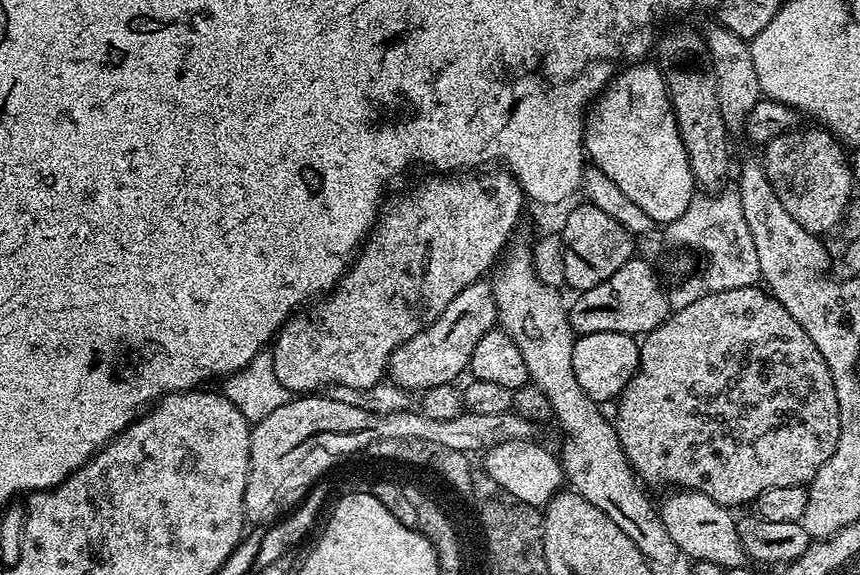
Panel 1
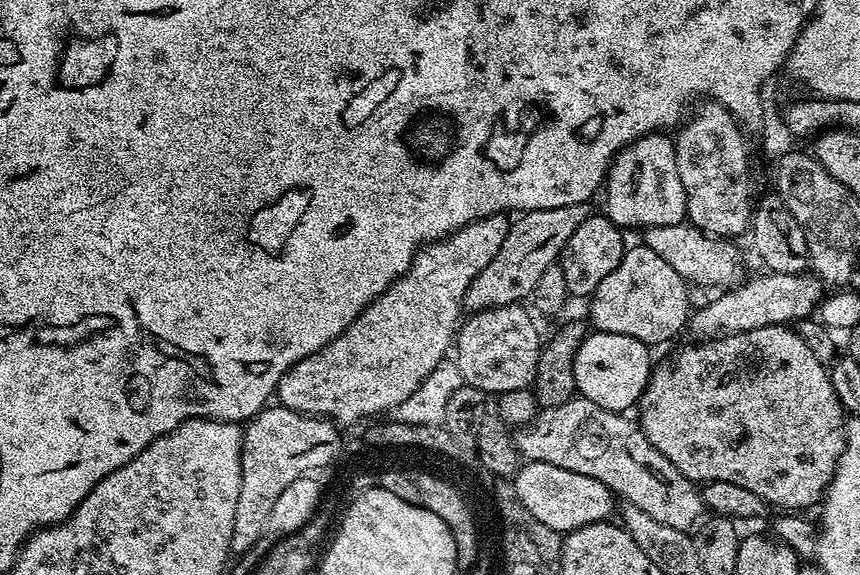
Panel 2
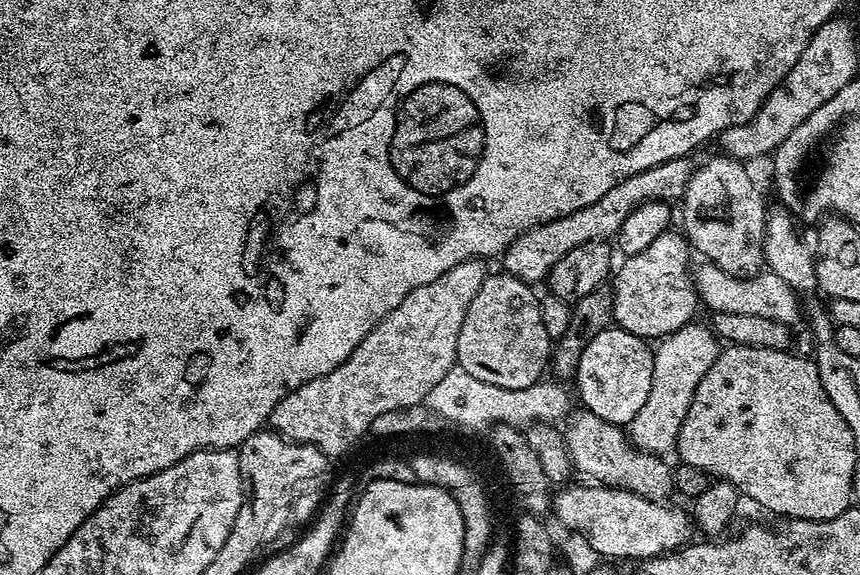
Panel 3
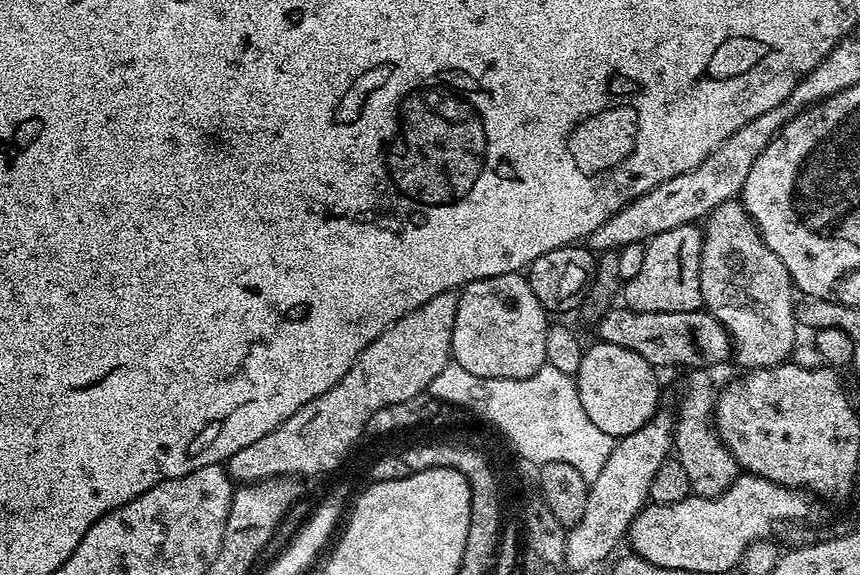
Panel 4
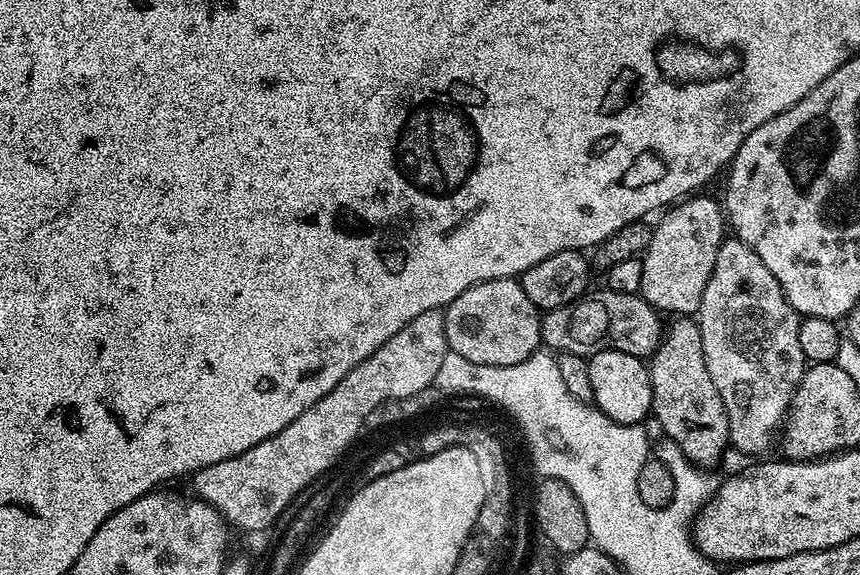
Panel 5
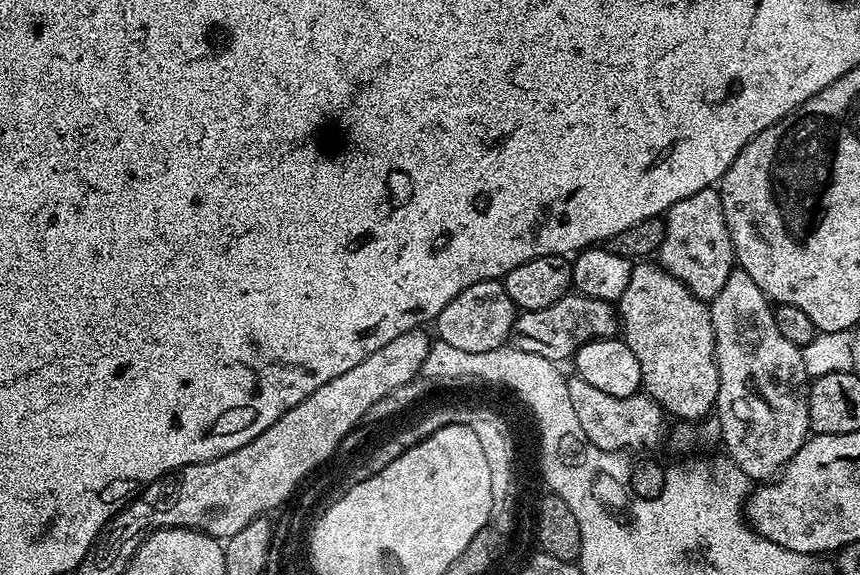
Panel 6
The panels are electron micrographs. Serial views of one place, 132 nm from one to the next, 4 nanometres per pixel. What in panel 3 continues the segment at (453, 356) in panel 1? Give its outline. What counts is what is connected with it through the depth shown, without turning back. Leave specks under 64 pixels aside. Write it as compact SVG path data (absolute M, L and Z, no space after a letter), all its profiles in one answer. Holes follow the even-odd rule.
M688 158L671 160L665 164L659 164L656 168L634 174L618 186L614 186L610 194L602 194L598 202L582 210L574 210L557 220L551 220L526 230L511 244L507 252L503 253L503 271L525 282L543 281L556 263L566 254L570 254L570 250L574 250L574 246L582 246L586 242L595 240L611 241L619 232L622 222L626 222L628 215L645 201L655 198L663 198L668 202L679 201L684 195L688 180L692 177L694 171L692 162Z

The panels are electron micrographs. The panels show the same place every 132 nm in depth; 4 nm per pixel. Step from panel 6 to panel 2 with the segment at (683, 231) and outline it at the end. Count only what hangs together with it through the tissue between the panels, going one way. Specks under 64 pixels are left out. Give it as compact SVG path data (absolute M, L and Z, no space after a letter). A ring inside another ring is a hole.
M643 246L629 247L622 262L602 278L591 294L591 327L597 332L626 334L649 346L664 344L680 331L685 331L690 319L688 291L689 285L680 277L678 270L674 270L670 262L658 258L654 250Z

